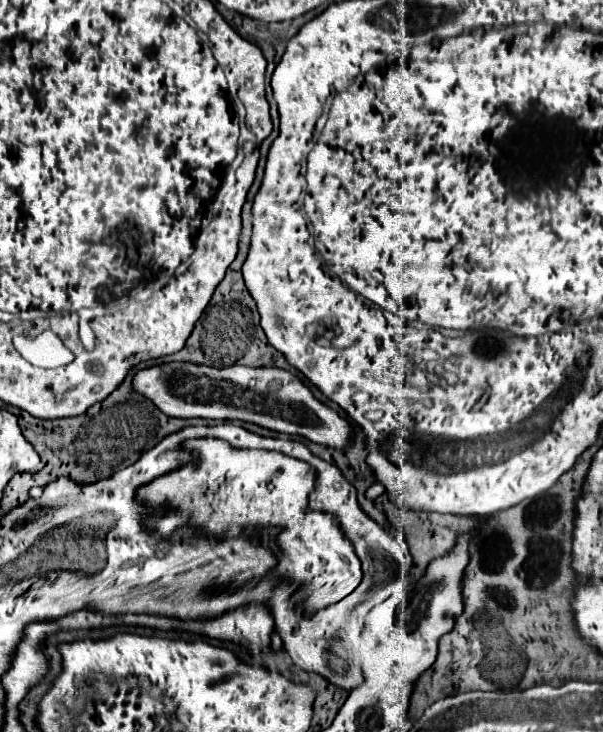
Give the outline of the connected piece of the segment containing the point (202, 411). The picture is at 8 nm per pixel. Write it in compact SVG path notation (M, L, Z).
M171 362L139 370L133 388L155 402L155 406L173 418L209 418L243 420L261 428L303 436L311 442L343 448L349 444L351 426L329 406L313 398L311 390L291 372L279 368L211 368L185 362Z

